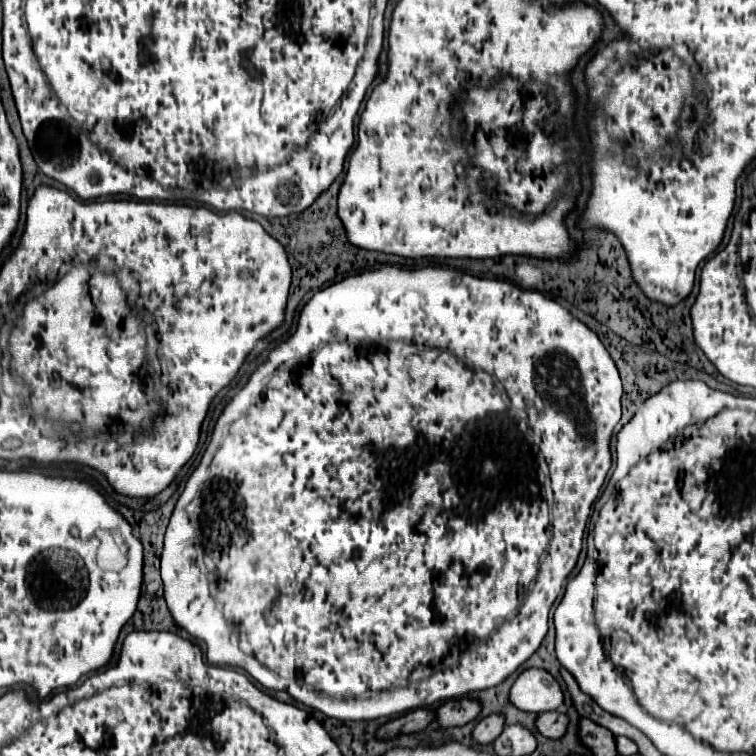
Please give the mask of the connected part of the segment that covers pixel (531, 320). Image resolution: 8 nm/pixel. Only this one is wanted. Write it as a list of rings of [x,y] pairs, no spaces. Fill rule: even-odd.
[[[383,266],[379,270],[365,270],[363,274],[347,276],[341,282],[335,282],[327,288],[319,290],[303,306],[303,310],[299,314],[295,334],[289,336],[287,340],[283,340],[279,346],[275,346],[269,352],[267,360],[263,364],[259,364],[253,374],[249,376],[249,382],[223,408],[223,412],[221,412],[221,416],[219,416],[219,420],[217,420],[214,427],[209,446],[201,458],[201,464],[195,468],[195,472],[186,481],[183,494],[181,494],[181,498],[177,500],[177,504],[173,508],[171,520],[169,520],[169,526],[167,526],[167,532],[165,532],[165,548],[163,548],[163,556],[161,556],[161,578],[163,578],[165,602],[169,606],[169,612],[181,628],[185,628],[199,644],[205,646],[205,656],[211,664],[241,668],[247,674],[251,674],[261,686],[265,686],[269,690],[277,690],[277,692],[283,690],[291,698],[295,698],[297,702],[301,702],[301,704],[305,704],[313,710],[319,710],[329,718],[337,718],[337,720],[359,722],[359,720],[389,718],[389,716],[397,716],[397,714],[415,710],[415,708],[427,708],[427,706],[433,706],[433,704],[443,702],[443,700],[461,698],[461,696],[469,696],[473,692],[493,688],[499,682],[503,682],[505,678],[509,678],[523,662],[527,662],[531,658],[531,654],[539,648],[541,640],[547,634],[549,610],[551,610],[553,602],[557,600],[563,582],[567,580],[567,576],[571,574],[571,570],[577,564],[577,558],[579,558],[579,552],[581,552],[583,530],[585,530],[587,518],[591,514],[591,504],[595,502],[595,498],[597,498],[597,494],[599,494],[599,490],[605,482],[605,476],[611,468],[609,440],[611,440],[615,424],[621,420],[621,394],[623,392],[621,392],[621,378],[619,378],[617,366],[615,366],[613,358],[609,356],[607,348],[597,338],[597,334],[593,330],[589,330],[581,320],[577,320],[569,310],[565,310],[561,304],[557,304],[555,300],[544,293],[519,288],[515,284],[509,284],[506,280],[479,278],[479,276],[452,268],[408,270],[397,268],[397,266]],[[481,370],[495,376],[495,380],[505,390],[505,396],[507,396],[509,402],[503,404],[501,408],[497,408],[497,406],[495,408],[493,406],[491,408],[487,408],[487,406],[481,408],[481,394],[483,394],[481,392]],[[575,516],[579,516],[579,524],[573,526],[573,530],[575,530],[573,532],[571,530],[571,520],[575,520]],[[204,554],[205,566],[209,570],[207,576],[211,580],[211,587],[207,584],[207,578],[203,576],[202,572]],[[513,614],[515,614],[513,624],[507,624],[507,620]]]

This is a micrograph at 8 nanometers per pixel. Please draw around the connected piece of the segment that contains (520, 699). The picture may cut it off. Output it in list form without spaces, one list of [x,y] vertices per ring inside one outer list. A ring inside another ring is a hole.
[[[527,668],[519,674],[511,688],[511,704],[523,712],[541,714],[557,710],[563,704],[563,692],[549,672],[541,668]]]

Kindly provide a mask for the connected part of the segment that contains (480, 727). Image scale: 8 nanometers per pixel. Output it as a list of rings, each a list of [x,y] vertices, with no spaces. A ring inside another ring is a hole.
[[[491,714],[491,716],[487,716],[487,718],[483,718],[477,726],[475,726],[475,730],[473,730],[473,740],[477,742],[477,744],[481,744],[481,746],[487,746],[487,744],[491,744],[501,732],[503,732],[503,716],[501,714]]]

